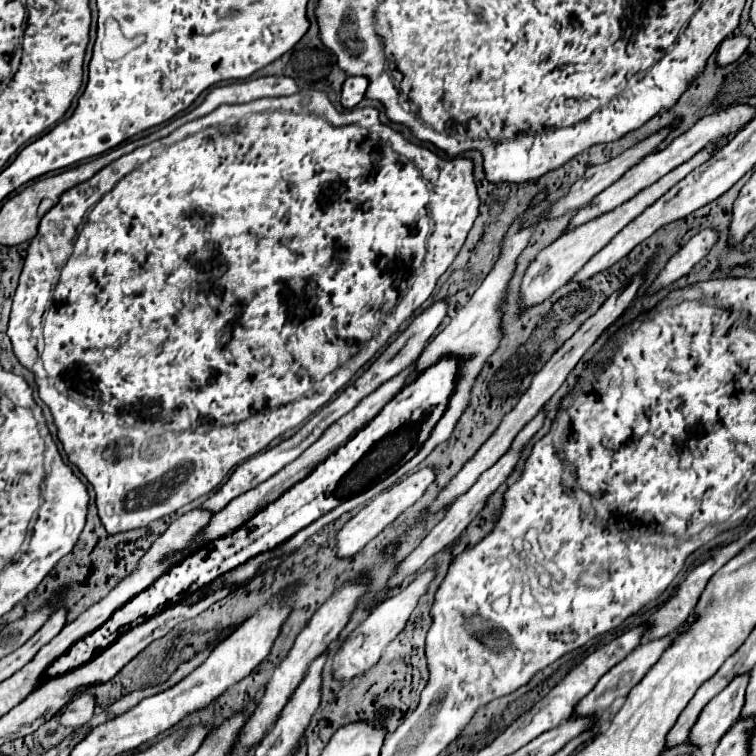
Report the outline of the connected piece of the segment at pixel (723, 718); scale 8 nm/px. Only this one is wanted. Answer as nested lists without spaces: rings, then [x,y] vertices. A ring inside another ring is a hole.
[[[739,675],[717,697],[713,697],[711,703],[705,705],[689,733],[689,743],[693,747],[699,749],[703,745],[719,743],[719,739],[729,731],[729,727],[739,719],[741,707],[745,703],[747,681],[747,675]]]

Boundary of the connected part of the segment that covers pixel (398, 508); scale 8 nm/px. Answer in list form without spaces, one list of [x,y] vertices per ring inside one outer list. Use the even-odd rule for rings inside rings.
[[[423,467],[419,471],[415,471],[413,475],[405,477],[403,481],[395,483],[391,489],[383,491],[381,495],[377,495],[373,501],[369,501],[367,507],[363,507],[353,519],[349,519],[345,523],[345,527],[337,533],[337,557],[339,559],[347,559],[353,557],[357,551],[361,551],[371,539],[375,539],[387,525],[391,525],[407,507],[411,507],[417,499],[423,497],[423,493],[427,491],[427,487],[435,481],[435,469],[433,467]]]

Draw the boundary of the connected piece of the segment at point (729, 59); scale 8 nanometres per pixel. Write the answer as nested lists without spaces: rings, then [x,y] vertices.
[[[745,35],[725,39],[725,41],[721,43],[719,51],[717,51],[715,63],[717,63],[719,67],[725,67],[725,65],[737,61],[737,59],[743,55],[743,51],[747,49],[747,45],[749,45],[749,37],[745,37]]]

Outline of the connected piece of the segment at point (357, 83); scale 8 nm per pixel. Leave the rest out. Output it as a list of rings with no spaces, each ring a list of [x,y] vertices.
[[[361,75],[357,77],[347,77],[345,85],[343,85],[343,91],[341,91],[341,103],[345,109],[353,109],[365,95],[367,91],[367,85],[369,81],[363,79]]]

